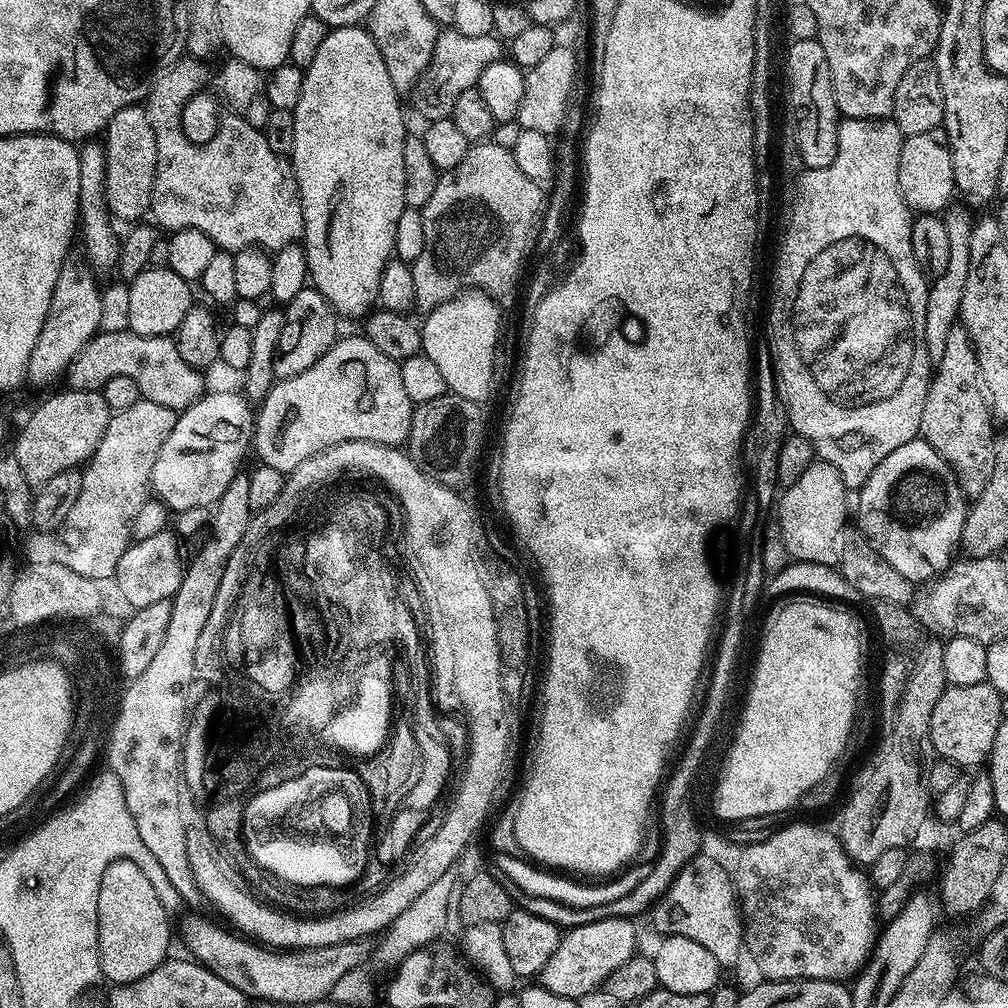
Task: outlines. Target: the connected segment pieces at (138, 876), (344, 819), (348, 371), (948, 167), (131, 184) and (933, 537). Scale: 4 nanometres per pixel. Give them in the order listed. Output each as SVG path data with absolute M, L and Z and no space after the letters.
M119 860L110 866L106 866L106 874L102 874L102 886L98 886L98 950L100 951L100 971L103 979L109 980L109 985L129 984L138 978L146 978L146 974L150 974L150 970L154 970L158 965L163 964L169 959L170 952L168 947L172 944L172 928L168 925L170 913L162 906L162 898L158 898L158 890L156 884L150 882L150 878L146 878L146 874L142 874L142 870L134 862L129 860Z
M317 766L314 769L308 769L301 776L293 775L291 778L285 778L281 785L274 789L257 791L256 797L252 801L244 804L244 846L248 850L249 856L260 865L265 873L271 874L277 880L285 885L296 884L299 888L313 888L314 886L330 885L331 888L349 886L364 872L364 867L370 862L370 849L374 844L374 833L372 834L372 824L374 817L372 812L371 796L368 793L366 785L356 770L348 768L323 768Z
M363 334L348 336L345 340L343 337L337 339L336 343L330 346L330 350L326 350L326 354L322 354L322 358L318 358L318 362L314 362L314 366L310 366L310 370L302 370L302 374L294 374L294 378L277 380L273 384L271 390L266 394L266 398L259 405L260 413L258 410L254 416L254 452L256 450L257 454L260 455L258 457L259 463L269 464L274 466L274 470L287 474L294 470L294 466L298 466L298 462L306 462L306 458L312 457L315 452L326 450L338 442L365 440L366 442L400 446L407 441L410 434L413 407L412 399L406 395L406 389L402 387L402 370L399 363L386 358L386 354L382 354L382 350L378 350L378 346L374 346L374 342L370 342Z
M943 127L926 130L926 134L914 134L905 139L902 158L898 158L898 186L902 190L902 198L913 213L940 214L949 207L947 204L954 197L956 183L954 158L950 158L950 142Z
M129 106L118 110L118 114L110 118L108 127L102 133L102 143L106 154L104 202L109 213L117 221L143 221L152 207L152 191L158 162L154 146L154 126L148 117L147 107Z
M923 438L906 442L906 446L898 446L891 454L886 454L882 462L870 474L864 487L859 489L860 501L854 504L854 524L864 537L902 574L902 578L913 582L931 582L937 576L943 576L957 555L962 526L968 517L969 497L964 495L962 486L956 481L956 471L927 444Z

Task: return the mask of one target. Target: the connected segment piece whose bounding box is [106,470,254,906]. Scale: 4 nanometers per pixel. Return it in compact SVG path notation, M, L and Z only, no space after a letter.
M237 472L232 481L226 486L226 494L214 505L210 516L210 533L212 537L201 543L196 555L187 561L184 577L178 590L171 598L172 609L170 620L166 625L166 634L162 637L162 646L158 646L150 666L138 674L128 685L128 689L119 697L115 717L110 724L110 731L106 736L107 767L114 774L118 774L118 782L122 782L122 794L126 798L126 806L130 810L130 818L134 818L134 826L138 826L138 834L142 842L150 849L150 854L158 858L162 871L170 877L174 890L184 899L185 905L201 903L200 887L194 882L194 870L190 870L190 858L186 858L186 808L180 805L180 788L182 789L181 760L184 754L186 727L184 722L188 716L188 705L183 700L184 684L187 684L192 662L192 648L197 646L202 628L214 608L218 584L222 579L223 567L227 559L242 541L249 524L252 521L253 509L250 506L250 478L248 472Z

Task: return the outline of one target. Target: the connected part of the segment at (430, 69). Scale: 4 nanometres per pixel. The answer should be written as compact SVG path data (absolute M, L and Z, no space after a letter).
M455 30L441 31L434 42L434 52L428 65L416 79L416 85L412 87L410 99L413 110L418 115L425 116L425 121L428 122L449 119L458 94L477 87L482 70L501 59L500 47L501 41L495 35L470 38Z

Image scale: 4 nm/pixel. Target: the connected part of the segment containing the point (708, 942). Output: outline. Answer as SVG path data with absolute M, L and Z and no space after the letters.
M701 854L685 866L674 878L674 882L664 895L652 905L652 928L660 932L661 937L681 936L698 942L722 966L736 964L740 960L740 951L746 948L742 913L738 907L738 897L733 877L712 856Z

